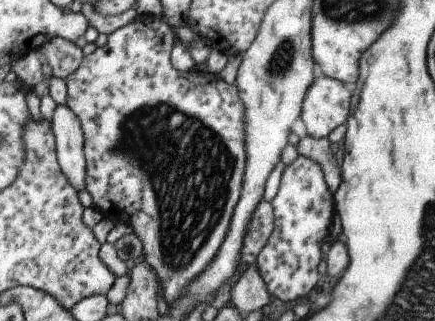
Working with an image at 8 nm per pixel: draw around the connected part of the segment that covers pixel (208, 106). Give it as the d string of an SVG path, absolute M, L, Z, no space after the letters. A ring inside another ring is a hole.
M138 16L126 25L115 29L107 36L102 47L97 47L90 54L83 55L80 65L65 77L65 105L74 113L82 132L82 151L84 156L84 189L90 195L92 207L100 212L104 219L115 223L125 223L132 227L132 233L140 239L143 261L154 271L158 281L158 290L163 301L170 305L186 285L202 273L208 263L214 259L216 251L228 231L230 217L240 195L243 169L246 161L244 151L244 125L242 125L242 101L238 97L235 84L228 85L218 79L215 74L206 71L178 71L170 65L168 59L171 47L176 41L174 30L159 17Z

